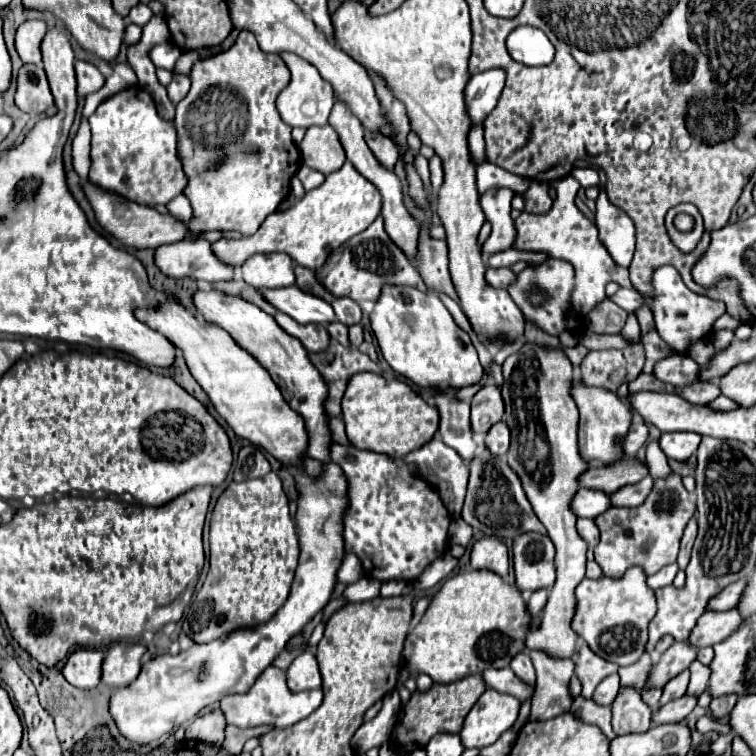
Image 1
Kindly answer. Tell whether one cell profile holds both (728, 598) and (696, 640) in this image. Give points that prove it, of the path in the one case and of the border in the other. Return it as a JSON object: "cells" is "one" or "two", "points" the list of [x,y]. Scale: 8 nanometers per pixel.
{"cells":"two","points":[[706,610],[727,611],[727,609],[732,609],[733,607],[737,606]]}

